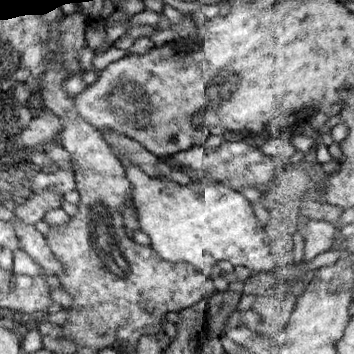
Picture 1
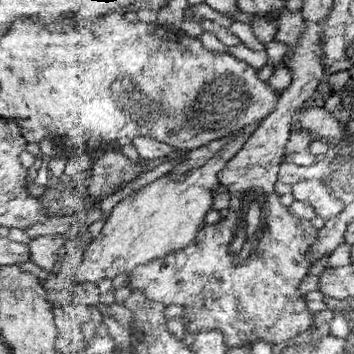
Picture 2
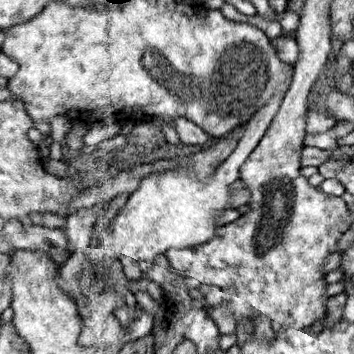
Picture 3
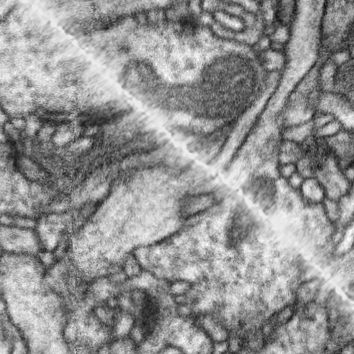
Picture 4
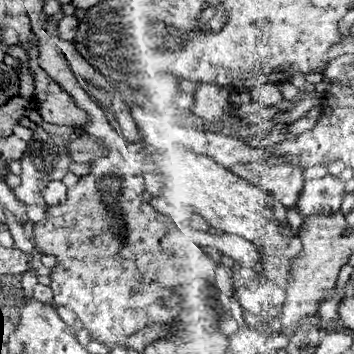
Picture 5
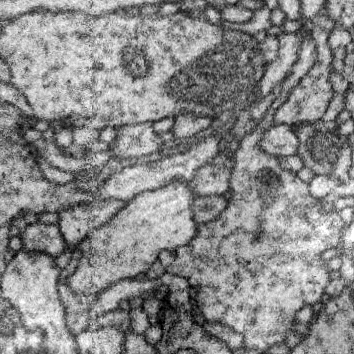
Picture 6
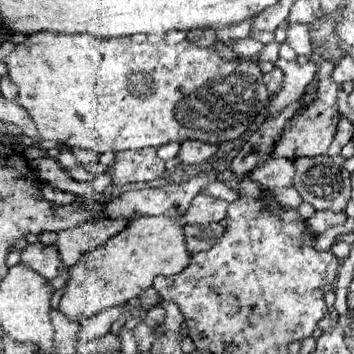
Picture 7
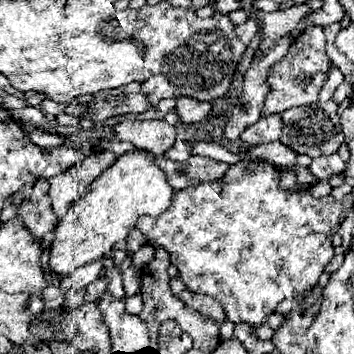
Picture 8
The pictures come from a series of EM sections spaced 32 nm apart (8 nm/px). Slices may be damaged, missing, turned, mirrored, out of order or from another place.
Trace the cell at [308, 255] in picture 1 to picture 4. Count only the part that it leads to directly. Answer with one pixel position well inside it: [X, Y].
[49, 229]

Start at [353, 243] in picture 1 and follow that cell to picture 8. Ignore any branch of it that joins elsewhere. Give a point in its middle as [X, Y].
[38, 217]

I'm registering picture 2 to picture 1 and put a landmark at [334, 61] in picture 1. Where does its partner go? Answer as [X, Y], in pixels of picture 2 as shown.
[24, 90]

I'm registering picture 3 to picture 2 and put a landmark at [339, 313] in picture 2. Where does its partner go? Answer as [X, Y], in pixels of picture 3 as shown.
[352, 297]

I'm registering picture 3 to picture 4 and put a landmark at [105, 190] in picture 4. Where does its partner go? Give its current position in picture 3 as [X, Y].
[136, 186]

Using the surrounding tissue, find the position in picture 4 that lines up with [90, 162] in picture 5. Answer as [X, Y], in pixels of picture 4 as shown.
[277, 163]

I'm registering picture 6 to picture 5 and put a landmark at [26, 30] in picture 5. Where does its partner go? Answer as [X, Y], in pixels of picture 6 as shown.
[328, 15]

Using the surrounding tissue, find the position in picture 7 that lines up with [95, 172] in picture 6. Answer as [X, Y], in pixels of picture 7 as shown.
[94, 194]

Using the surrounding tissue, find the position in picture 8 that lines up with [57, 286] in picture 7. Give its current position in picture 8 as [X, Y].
[48, 240]

